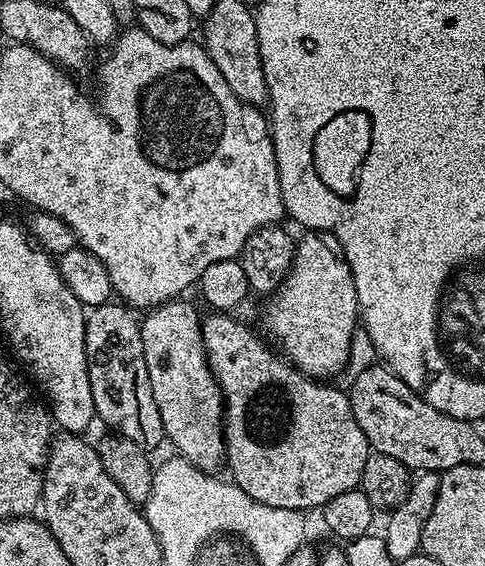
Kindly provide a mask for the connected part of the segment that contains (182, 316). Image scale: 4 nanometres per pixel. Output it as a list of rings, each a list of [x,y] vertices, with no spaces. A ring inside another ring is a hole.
[[[177,298],[167,304],[159,304],[140,320],[142,350],[146,354],[146,370],[150,374],[150,390],[162,418],[162,426],[167,443],[173,444],[175,451],[194,467],[204,472],[215,473],[216,467],[225,463],[224,455],[224,397],[216,384],[208,362],[204,359],[204,346],[200,343],[198,316],[192,313],[187,299]]]

